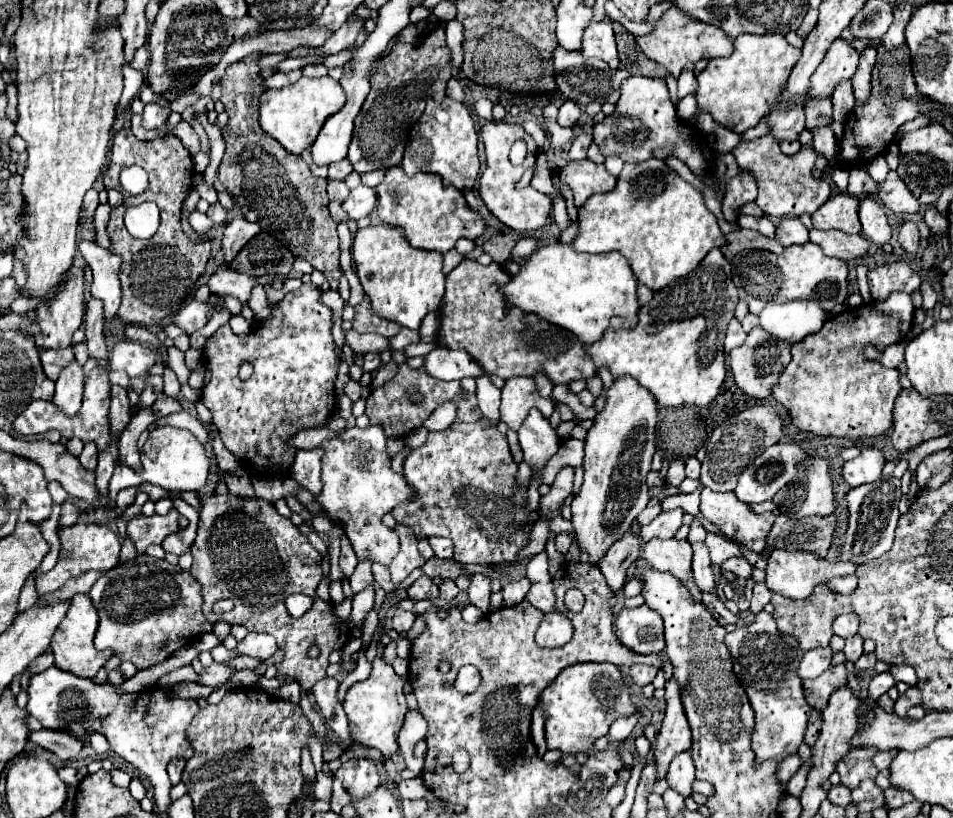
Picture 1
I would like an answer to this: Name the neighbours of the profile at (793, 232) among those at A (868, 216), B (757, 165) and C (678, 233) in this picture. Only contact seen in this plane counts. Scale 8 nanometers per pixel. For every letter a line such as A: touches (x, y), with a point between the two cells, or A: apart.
A: apart
B: touches (790, 216)
C: apart

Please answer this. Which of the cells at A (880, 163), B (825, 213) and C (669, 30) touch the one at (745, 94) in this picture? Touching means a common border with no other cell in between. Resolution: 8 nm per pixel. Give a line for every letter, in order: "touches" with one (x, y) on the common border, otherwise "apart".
A: apart
B: apart
C: touches (725, 56)

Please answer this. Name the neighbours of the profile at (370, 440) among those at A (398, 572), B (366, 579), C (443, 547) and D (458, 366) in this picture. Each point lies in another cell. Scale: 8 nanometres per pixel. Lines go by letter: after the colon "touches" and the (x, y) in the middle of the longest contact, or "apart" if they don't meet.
A: touches (399, 546)
B: touches (366, 558)
C: apart
D: apart

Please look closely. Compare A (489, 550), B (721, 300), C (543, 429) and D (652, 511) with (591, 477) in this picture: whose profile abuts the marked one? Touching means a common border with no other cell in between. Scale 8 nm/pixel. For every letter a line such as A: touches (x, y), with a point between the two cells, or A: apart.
A: apart
B: touches (643, 386)
C: apart
D: touches (643, 509)

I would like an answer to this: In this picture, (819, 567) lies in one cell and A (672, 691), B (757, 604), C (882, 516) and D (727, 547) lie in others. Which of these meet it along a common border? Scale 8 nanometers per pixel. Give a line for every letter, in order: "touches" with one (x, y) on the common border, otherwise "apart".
A: apart
B: touches (768, 588)
C: touches (847, 561)
D: apart

